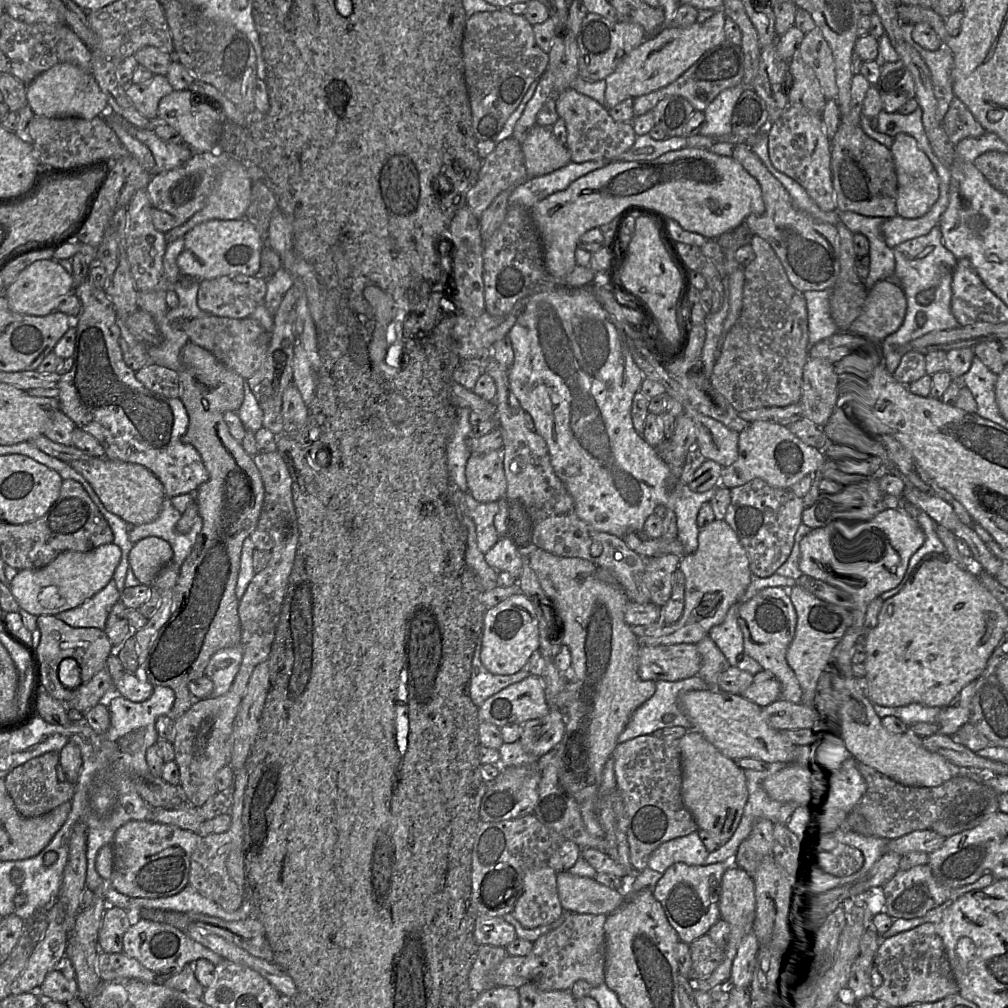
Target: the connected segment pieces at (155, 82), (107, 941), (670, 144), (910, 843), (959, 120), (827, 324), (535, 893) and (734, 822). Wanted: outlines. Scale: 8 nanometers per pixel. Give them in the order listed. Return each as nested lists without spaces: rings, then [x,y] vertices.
[[[153,75],[149,81],[125,87],[125,93],[136,110],[150,121],[157,120],[159,101],[172,91],[165,75]]]
[[[108,906],[98,933],[99,949],[106,953],[122,953],[123,936],[133,921],[133,913],[117,906]]]
[[[648,134],[637,136],[632,148],[621,154],[617,160],[619,161],[639,161],[652,160],[659,156],[675,150],[687,147],[686,137],[667,137],[664,140],[654,140]]]
[[[932,829],[917,830],[897,839],[890,840],[886,851],[895,852],[900,856],[904,856],[906,853],[913,851],[930,854],[939,849],[945,840],[945,837],[939,835]]]
[[[956,97],[951,102],[942,124],[955,147],[965,138],[978,138],[986,133],[971,111]]]
[[[831,290],[803,292],[808,314],[808,339],[810,347],[838,332],[831,316]]]
[[[548,865],[528,870],[512,916],[525,928],[534,929],[552,924],[562,913],[556,872]]]
[[[696,730],[687,731],[680,739],[679,746],[683,804],[694,817],[698,828],[707,831],[717,844],[722,846],[731,839],[738,828],[748,800],[744,770]]]

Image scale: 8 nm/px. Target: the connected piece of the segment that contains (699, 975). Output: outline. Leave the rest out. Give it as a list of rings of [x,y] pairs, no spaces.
[[[708,934],[689,944],[692,967],[689,981],[692,983],[709,978],[723,962],[726,952],[718,947]]]

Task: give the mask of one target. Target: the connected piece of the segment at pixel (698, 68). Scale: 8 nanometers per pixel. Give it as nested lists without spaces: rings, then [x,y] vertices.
[[[725,41],[706,51],[688,70],[666,87],[633,99],[636,116],[653,110],[658,102],[669,96],[687,99],[695,111],[704,111],[724,90],[742,85],[745,72],[744,54],[740,45]]]

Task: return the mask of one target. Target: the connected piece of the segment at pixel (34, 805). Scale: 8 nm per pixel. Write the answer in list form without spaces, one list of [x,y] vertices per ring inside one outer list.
[[[47,752],[14,768],[3,778],[6,790],[21,816],[25,818],[40,817],[57,806],[71,801],[74,795],[74,784],[68,780],[59,781],[56,771],[59,763],[59,753]]]

